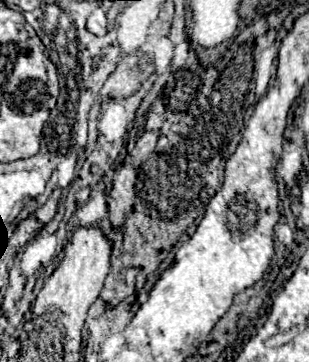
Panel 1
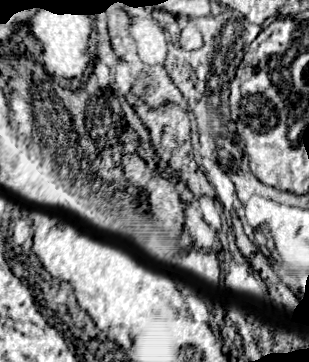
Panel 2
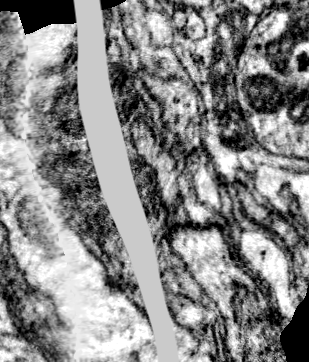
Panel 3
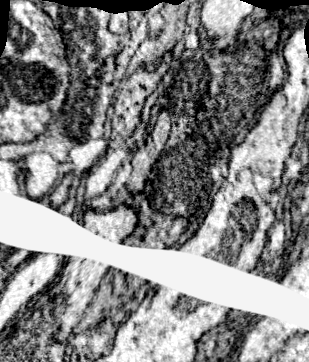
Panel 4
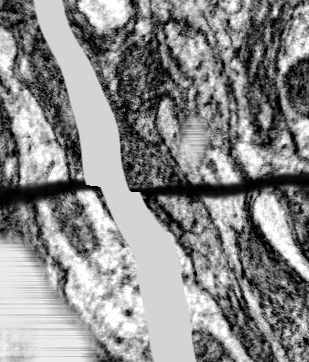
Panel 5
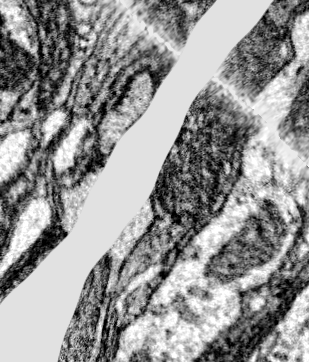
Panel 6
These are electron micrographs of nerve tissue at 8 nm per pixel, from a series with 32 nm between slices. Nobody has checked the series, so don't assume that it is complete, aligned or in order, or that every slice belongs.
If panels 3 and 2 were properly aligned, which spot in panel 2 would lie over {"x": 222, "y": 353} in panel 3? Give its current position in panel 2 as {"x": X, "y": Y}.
{"x": 220, "y": 317}

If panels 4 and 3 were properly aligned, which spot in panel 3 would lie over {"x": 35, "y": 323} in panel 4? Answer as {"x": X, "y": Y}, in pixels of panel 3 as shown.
{"x": 250, "y": 302}

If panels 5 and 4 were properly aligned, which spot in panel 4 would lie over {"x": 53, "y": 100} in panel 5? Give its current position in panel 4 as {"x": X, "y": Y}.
{"x": 245, "y": 102}

